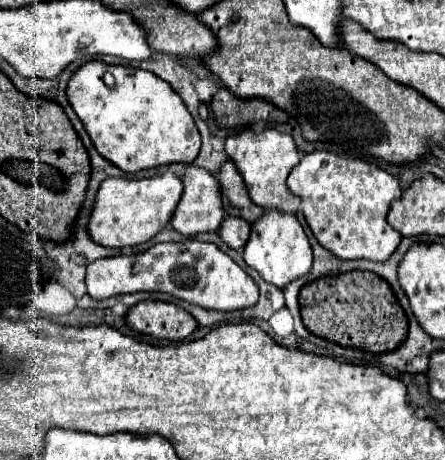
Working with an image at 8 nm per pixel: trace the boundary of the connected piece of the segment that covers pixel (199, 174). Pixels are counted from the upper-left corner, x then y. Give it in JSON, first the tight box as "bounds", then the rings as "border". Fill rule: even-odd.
{"bounds":[172,165,226,237],"border":[[[190,165],[186,175],[182,177],[182,181],[184,181],[184,193],[182,193],[182,201],[178,203],[178,209],[174,211],[172,227],[186,237],[192,237],[198,233],[208,233],[208,231],[218,231],[226,219],[226,211],[222,205],[222,187],[220,187],[216,175],[212,175],[206,169]]]}

